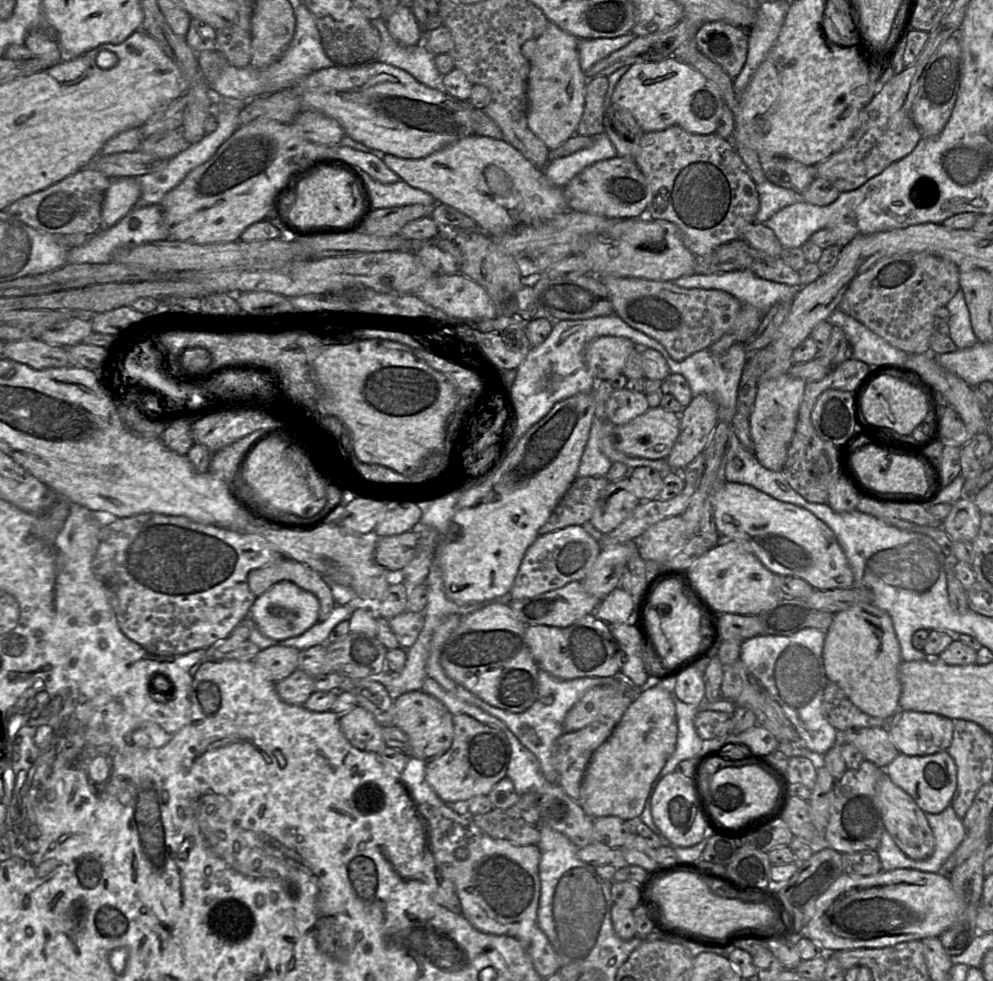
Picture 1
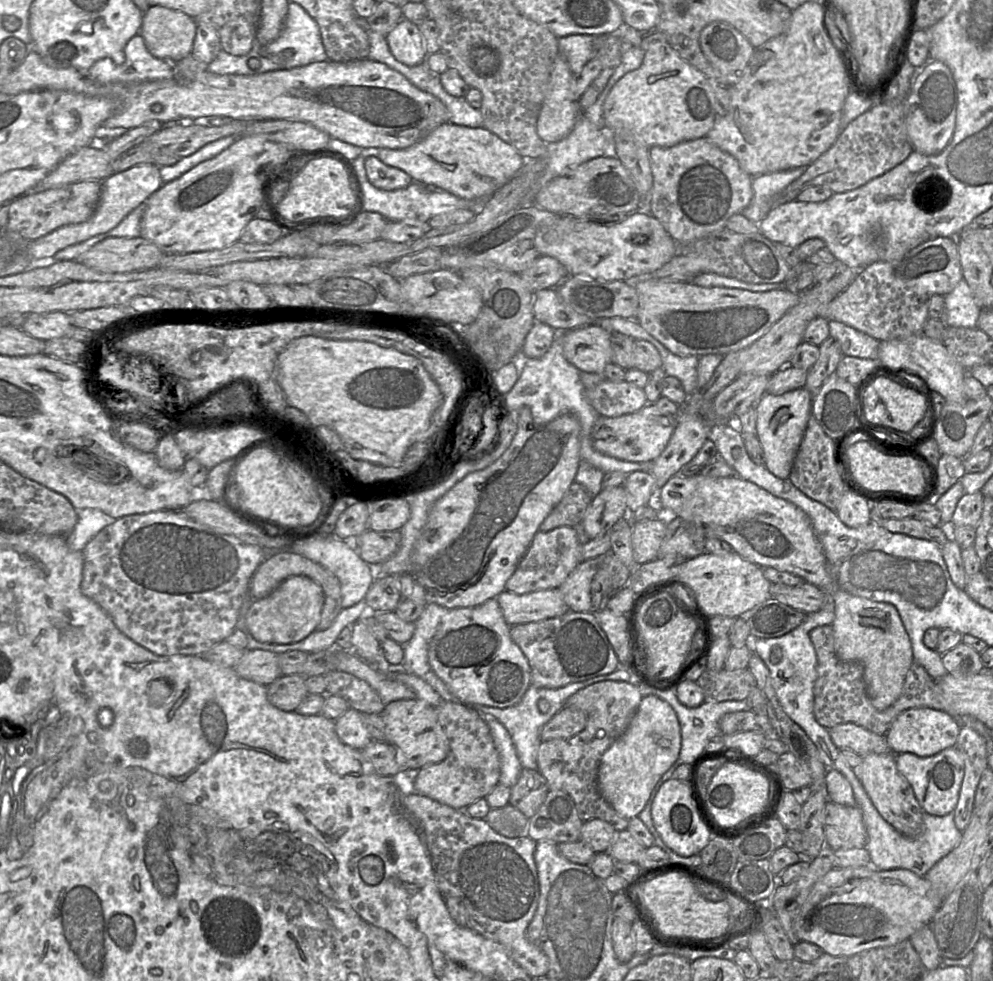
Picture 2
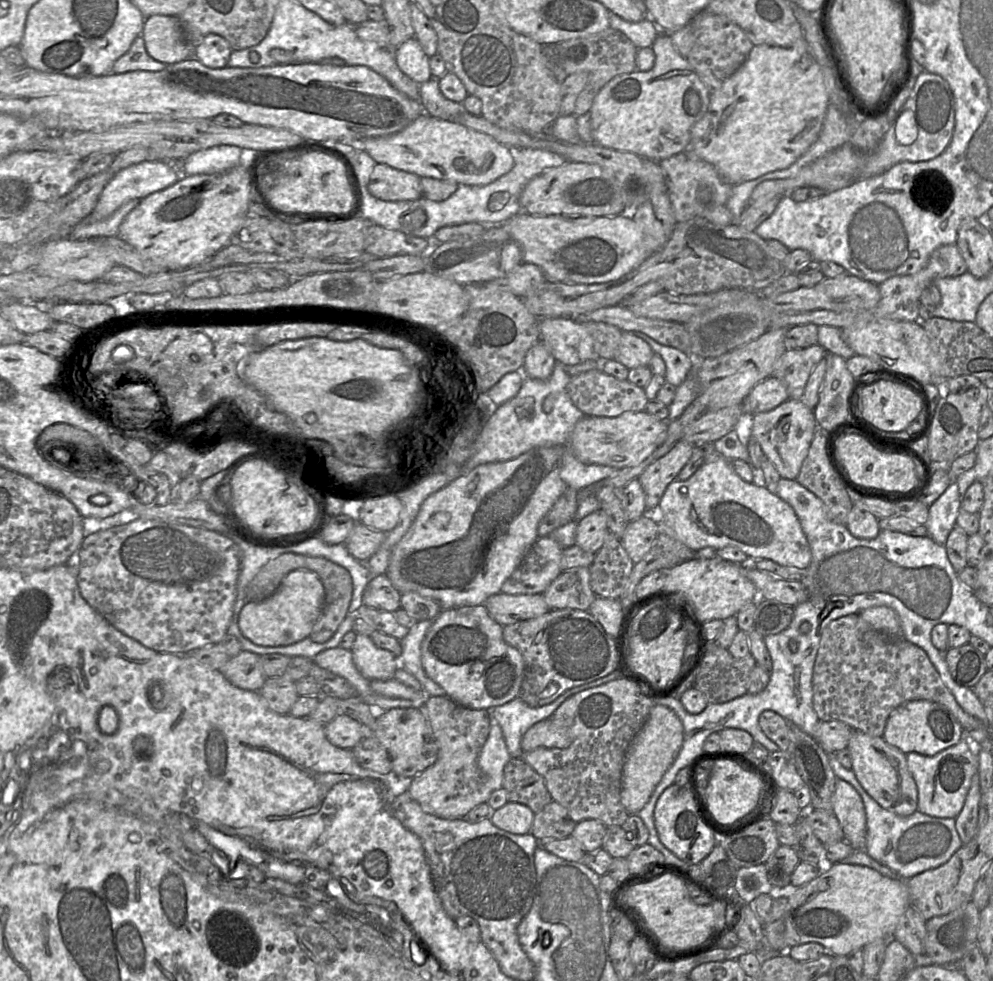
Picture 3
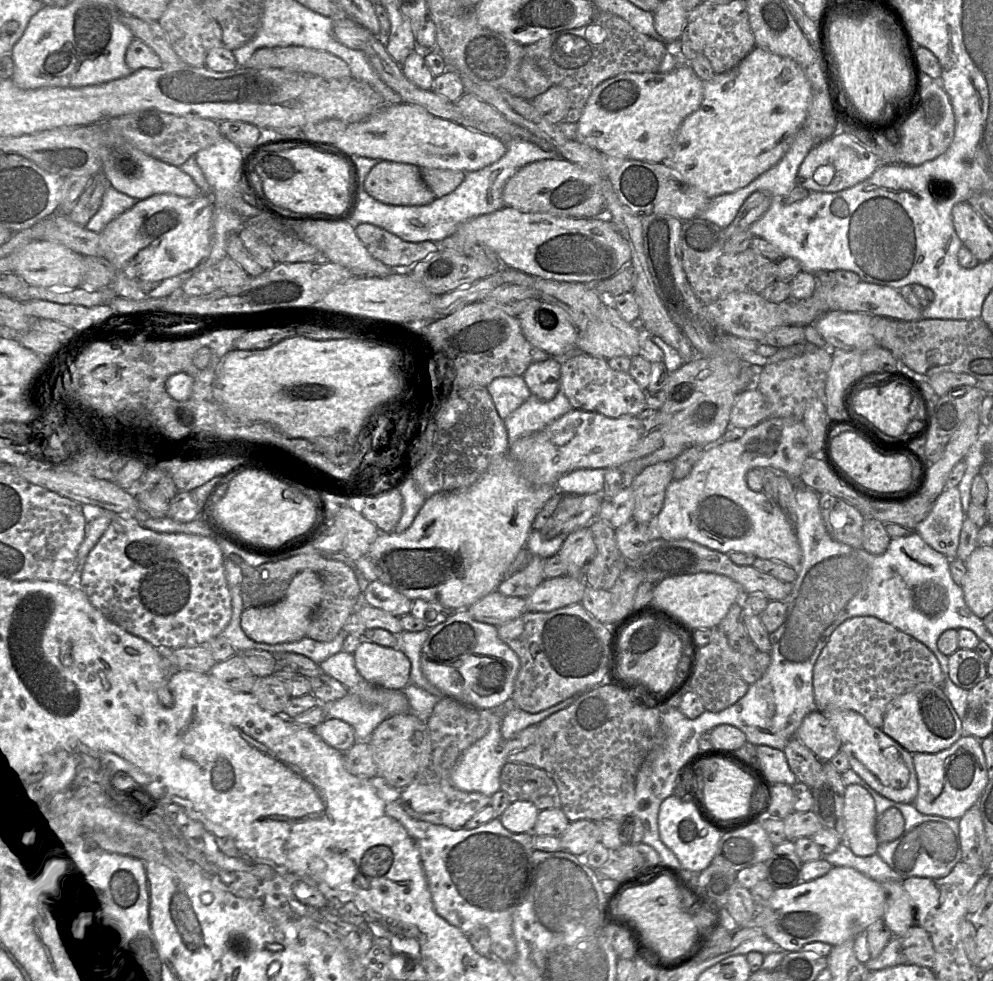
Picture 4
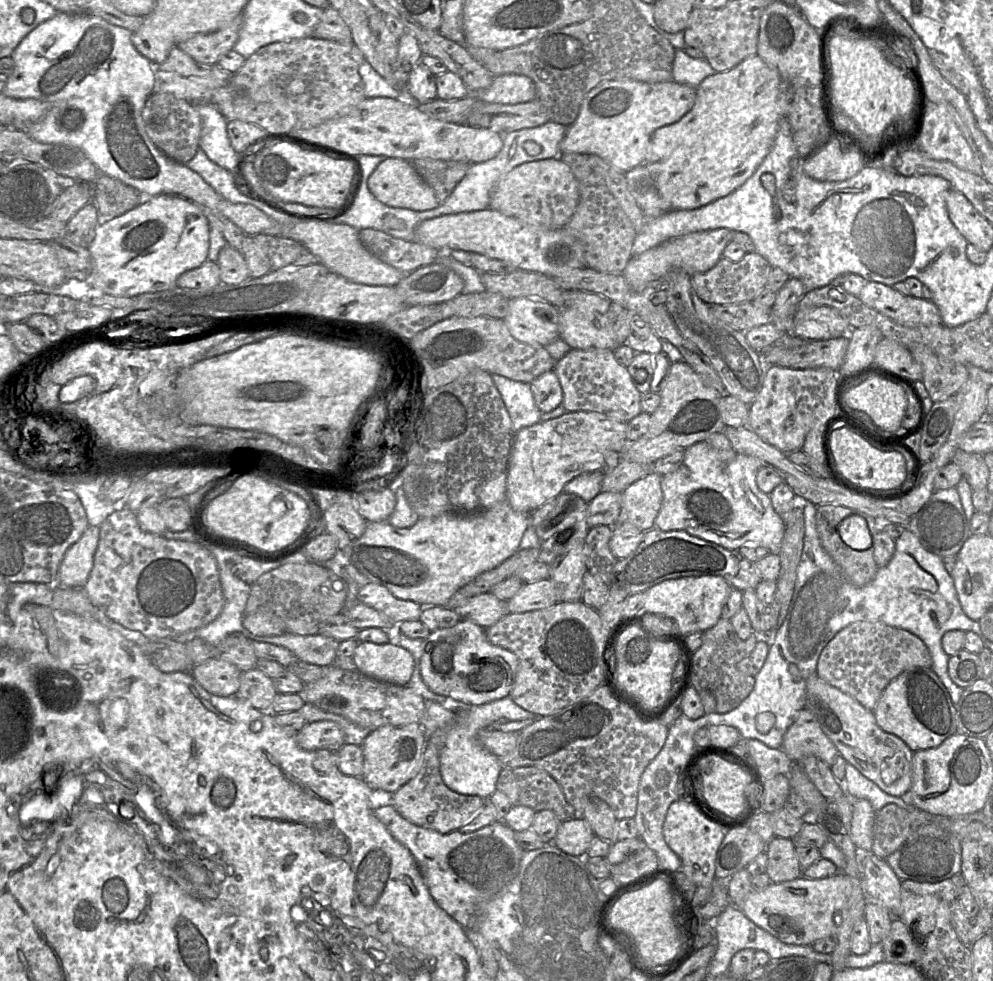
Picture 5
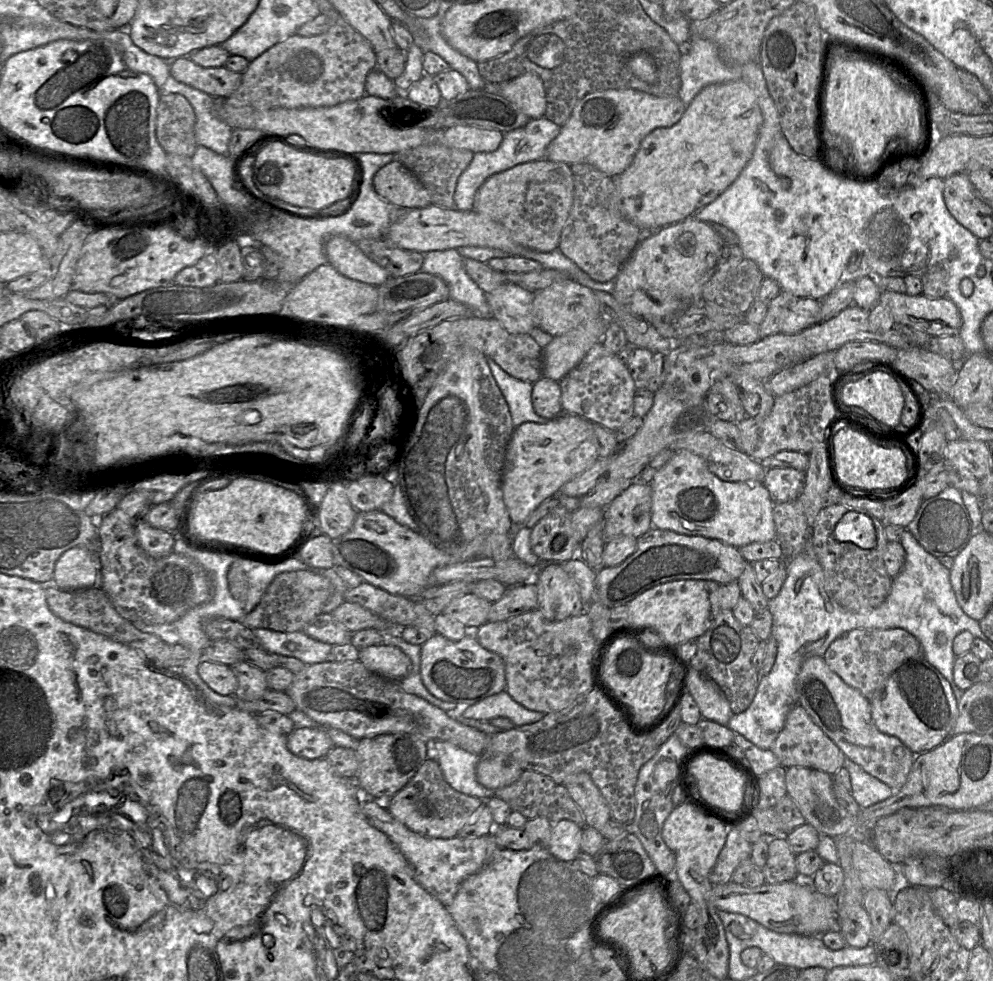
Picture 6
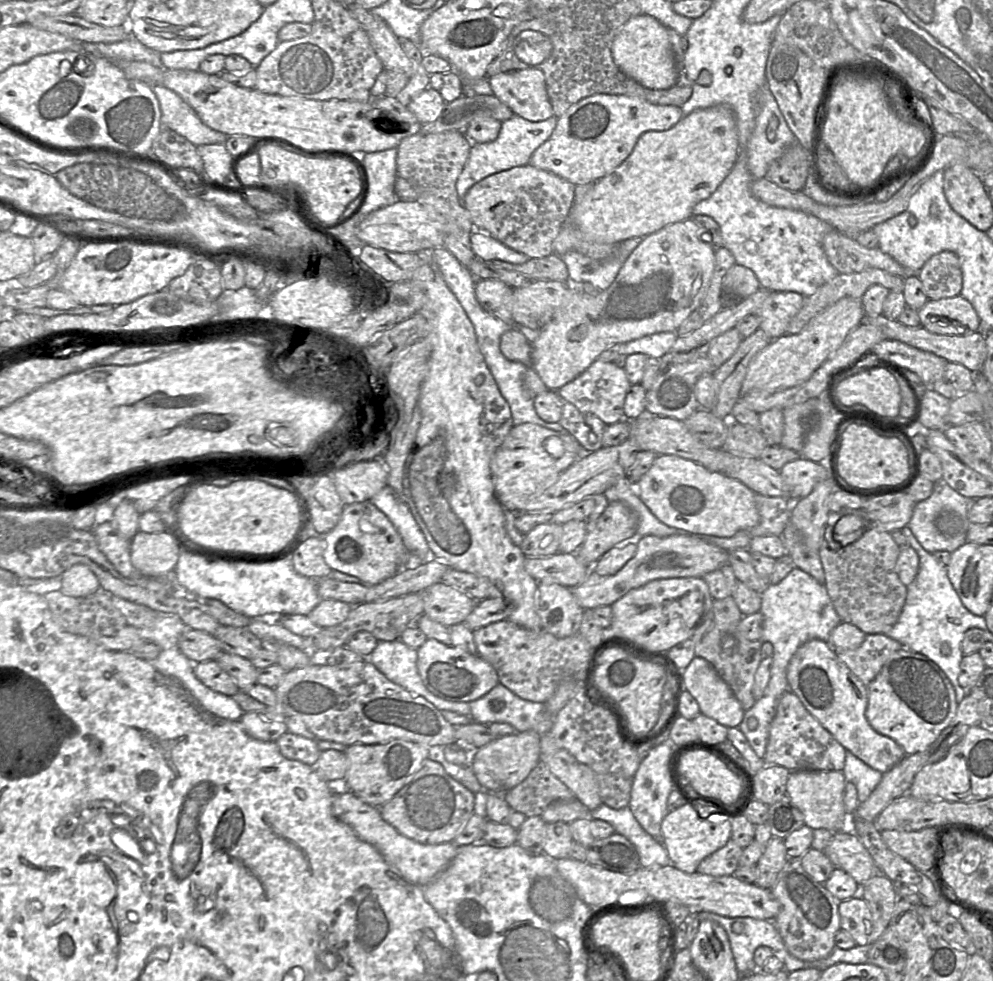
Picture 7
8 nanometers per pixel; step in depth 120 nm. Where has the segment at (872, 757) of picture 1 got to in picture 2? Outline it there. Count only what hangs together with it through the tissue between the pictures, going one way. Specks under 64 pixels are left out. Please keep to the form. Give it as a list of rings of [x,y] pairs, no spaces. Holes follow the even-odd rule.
[[[854,723],[838,724],[829,729],[829,734],[837,748],[849,749],[861,757],[871,753],[892,753],[885,735],[875,734]]]

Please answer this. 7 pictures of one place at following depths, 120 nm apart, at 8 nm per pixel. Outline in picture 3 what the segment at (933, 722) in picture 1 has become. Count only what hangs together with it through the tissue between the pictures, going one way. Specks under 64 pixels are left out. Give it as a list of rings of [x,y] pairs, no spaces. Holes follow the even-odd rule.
[[[913,700],[902,704],[890,714],[882,738],[904,754],[916,752],[924,756],[933,756],[957,744],[965,734],[946,707],[927,700]]]

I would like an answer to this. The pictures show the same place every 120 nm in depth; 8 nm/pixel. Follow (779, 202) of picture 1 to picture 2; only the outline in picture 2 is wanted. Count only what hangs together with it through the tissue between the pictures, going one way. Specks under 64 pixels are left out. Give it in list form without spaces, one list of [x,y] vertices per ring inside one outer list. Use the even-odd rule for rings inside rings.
[[[802,166],[786,171],[761,174],[752,178],[753,197],[748,210],[749,218],[759,224],[775,207],[774,198],[791,182],[798,179],[807,167]]]

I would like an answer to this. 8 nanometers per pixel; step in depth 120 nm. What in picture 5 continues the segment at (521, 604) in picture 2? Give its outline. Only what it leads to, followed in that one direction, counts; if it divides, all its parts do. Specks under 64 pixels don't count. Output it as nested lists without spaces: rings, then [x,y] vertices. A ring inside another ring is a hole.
[[[486,592],[470,598],[466,603],[453,609],[460,616],[486,629],[509,614],[507,601],[498,599],[493,593]]]

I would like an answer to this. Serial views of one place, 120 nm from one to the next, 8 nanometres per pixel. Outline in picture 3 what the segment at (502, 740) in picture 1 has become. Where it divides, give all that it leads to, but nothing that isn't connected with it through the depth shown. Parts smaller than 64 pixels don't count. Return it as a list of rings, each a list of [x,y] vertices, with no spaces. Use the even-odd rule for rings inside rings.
[[[446,695],[425,698],[422,709],[438,745],[438,758],[434,764],[412,778],[408,793],[426,813],[449,820],[464,818],[477,805],[487,803],[494,791],[489,786],[488,777],[478,765],[478,757],[488,738],[492,723],[496,722],[492,720],[487,709],[464,707]]]

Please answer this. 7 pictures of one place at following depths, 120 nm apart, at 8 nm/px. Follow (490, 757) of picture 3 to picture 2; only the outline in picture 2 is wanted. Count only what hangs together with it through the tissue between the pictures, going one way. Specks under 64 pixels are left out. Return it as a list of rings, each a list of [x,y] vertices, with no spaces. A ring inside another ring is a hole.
[[[479,713],[486,721],[500,758],[499,784],[511,788],[516,784],[523,769],[512,738],[507,729],[493,716]]]

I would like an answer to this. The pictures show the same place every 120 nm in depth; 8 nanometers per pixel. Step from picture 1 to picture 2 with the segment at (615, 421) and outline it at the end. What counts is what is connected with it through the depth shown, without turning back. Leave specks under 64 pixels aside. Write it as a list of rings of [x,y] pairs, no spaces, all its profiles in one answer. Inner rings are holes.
[[[604,379],[594,388],[585,389],[585,397],[600,416],[611,418],[637,412],[648,404],[644,390],[625,380],[613,382]]]

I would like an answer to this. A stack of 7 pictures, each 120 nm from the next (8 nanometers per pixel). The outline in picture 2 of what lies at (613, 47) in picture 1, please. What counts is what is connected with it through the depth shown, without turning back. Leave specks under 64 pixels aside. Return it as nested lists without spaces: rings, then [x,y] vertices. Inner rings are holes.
[[[575,34],[558,39],[560,54],[568,63],[570,71],[579,74],[587,62],[595,57],[595,40],[597,36]]]

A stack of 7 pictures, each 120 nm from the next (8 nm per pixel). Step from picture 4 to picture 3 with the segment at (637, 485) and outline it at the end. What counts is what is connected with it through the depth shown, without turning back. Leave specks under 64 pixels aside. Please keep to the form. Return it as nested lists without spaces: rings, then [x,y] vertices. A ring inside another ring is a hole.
[[[682,439],[664,456],[651,463],[638,477],[645,493],[645,508],[657,506],[667,486],[674,481],[690,459],[694,445]]]

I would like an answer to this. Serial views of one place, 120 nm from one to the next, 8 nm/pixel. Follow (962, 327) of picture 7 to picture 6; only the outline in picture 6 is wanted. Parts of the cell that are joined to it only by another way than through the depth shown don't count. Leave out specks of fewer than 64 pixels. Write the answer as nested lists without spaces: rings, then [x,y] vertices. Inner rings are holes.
[[[882,290],[878,302],[889,309],[896,326],[909,326],[931,336],[956,335],[962,325],[957,306],[946,296],[930,298]]]

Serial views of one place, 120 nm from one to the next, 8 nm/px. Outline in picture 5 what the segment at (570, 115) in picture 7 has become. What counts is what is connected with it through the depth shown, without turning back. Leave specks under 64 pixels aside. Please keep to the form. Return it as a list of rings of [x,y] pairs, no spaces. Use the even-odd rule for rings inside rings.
[[[635,80],[605,81],[585,96],[576,121],[568,127],[560,143],[560,153],[595,154],[617,170],[627,171],[645,163],[651,137],[655,130],[679,121],[695,104],[696,88],[675,81],[646,83]]]

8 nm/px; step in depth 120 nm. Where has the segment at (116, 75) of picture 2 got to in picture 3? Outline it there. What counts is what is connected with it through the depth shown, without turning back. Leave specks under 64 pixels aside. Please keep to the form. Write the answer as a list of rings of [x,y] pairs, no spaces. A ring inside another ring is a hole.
[[[140,35],[133,41],[129,50],[115,61],[111,73],[122,74],[132,71],[157,72],[165,69],[167,65],[149,56],[144,40]]]

